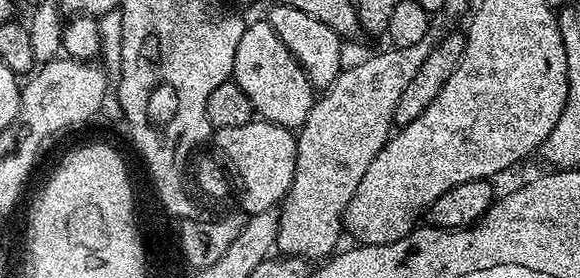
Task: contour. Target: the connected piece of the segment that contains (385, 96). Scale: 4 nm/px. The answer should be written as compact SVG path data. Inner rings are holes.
M430 24L427 35L415 47L399 49L389 47L386 53L377 53L358 65L342 68L341 74L331 83L329 89L324 90L314 100L307 119L302 123L297 139L297 158L295 159L295 175L289 188L289 195L285 198L279 211L277 226L276 248L286 257L304 257L325 259L338 248L337 240L343 237L343 222L347 203L351 203L351 195L355 195L355 187L367 175L367 167L371 167L371 159L379 155L379 151L389 141L391 128L394 124L393 112L403 95L407 91L407 83L415 79L419 67L427 63L427 55L431 55L433 48L440 43L447 32L446 26Z

